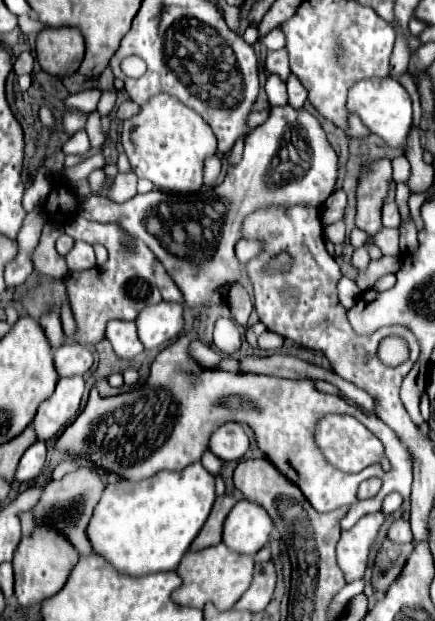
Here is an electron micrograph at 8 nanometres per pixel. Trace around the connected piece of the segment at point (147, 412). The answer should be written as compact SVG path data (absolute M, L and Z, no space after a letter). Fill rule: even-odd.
M195 332L177 338L171 346L159 352L151 366L149 380L133 392L101 398L93 386L85 408L57 438L57 450L61 454L77 454L93 460L95 466L121 478L143 480L161 470L183 470L195 460L201 460L213 430L225 422L243 422L253 428L259 442L265 442L265 456L283 476L303 490L305 498L317 512L331 512L345 504L349 506L347 520L341 522L343 530L355 526L365 514L379 512L385 494L395 490L401 492L403 498L411 496L411 456L401 446L397 434L393 434L393 430L375 414L365 414L359 406L349 404L339 396L319 392L311 378L289 380L267 374L207 370L191 358L191 340L197 340ZM327 414L349 414L367 426L367 430L383 442L391 470L383 472L383 468L365 468L357 474L335 470L335 466L323 458L315 442L315 426L319 418ZM371 476L381 478L383 486L375 498L359 500L357 486Z

